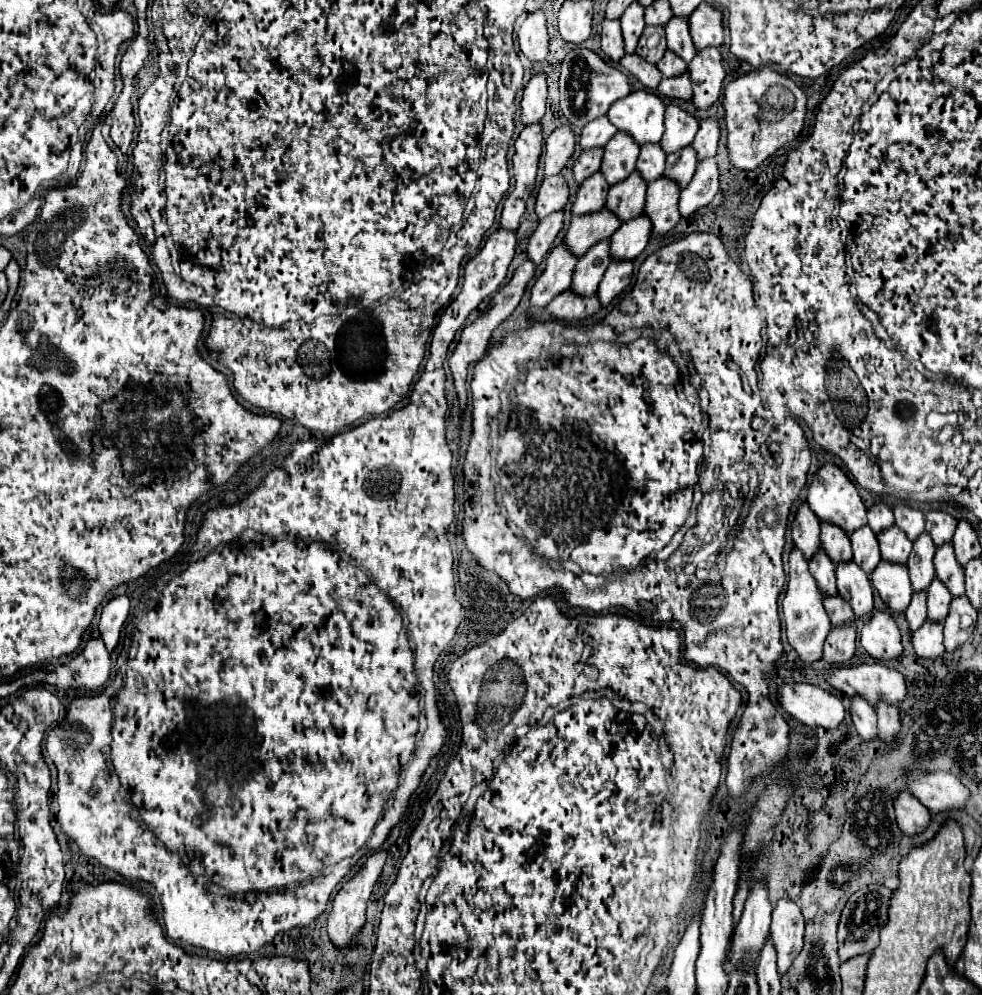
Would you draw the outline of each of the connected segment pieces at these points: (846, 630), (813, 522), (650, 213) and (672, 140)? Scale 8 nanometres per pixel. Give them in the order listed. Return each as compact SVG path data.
M856 625L840 627L830 631L826 643L824 643L824 657L822 661L828 665L846 665L854 651L856 651Z
M808 503L800 505L798 509L798 515L792 523L792 539L794 539L794 547L802 551L806 561L812 559L816 551L822 547L820 545L820 523L816 515L810 511Z
M660 177L648 183L644 215L652 223L652 237L668 233L680 221L678 197L680 197L680 187L674 181Z
M668 105L664 125L666 131L660 139L660 147L664 149L666 155L672 155L674 151L682 151L682 147L692 145L694 135L698 131L698 121L676 105Z

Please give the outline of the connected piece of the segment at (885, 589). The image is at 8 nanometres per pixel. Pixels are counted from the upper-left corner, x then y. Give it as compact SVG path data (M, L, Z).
M880 561L876 571L872 573L872 585L880 593L882 601L894 611L904 613L912 599L912 585L908 579L908 571L904 565Z

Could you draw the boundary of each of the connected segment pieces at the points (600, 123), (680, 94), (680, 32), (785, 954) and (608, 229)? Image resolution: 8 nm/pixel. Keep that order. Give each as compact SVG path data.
M600 117L600 119L594 119L590 121L584 129L582 129L582 135L580 135L580 147L586 151L586 149L602 149L606 147L606 143L616 135L616 127L608 121L608 117Z
M688 73L674 77L674 79L662 79L656 93L664 99L670 99L670 101L684 101L684 103L690 101L692 99L692 85L690 85Z
M672 17L670 23L666 23L664 31L666 31L668 49L674 51L678 57L682 57L686 63L690 63L690 59L694 59L694 55L696 55L696 49L694 49L692 37L688 33L688 19Z
M780 899L772 911L770 941L778 953L778 973L786 975L798 953L802 951L804 919L800 907L788 899Z
M606 209L584 217L572 217L564 243L570 247L570 251L574 251L574 255L582 257L590 247L594 247L594 243L608 239L618 227L620 221Z

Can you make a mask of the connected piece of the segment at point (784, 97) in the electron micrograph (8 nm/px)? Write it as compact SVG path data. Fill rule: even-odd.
M766 67L730 81L724 87L722 107L726 113L730 163L740 171L754 171L780 147L800 135L806 117L806 95L790 77Z

